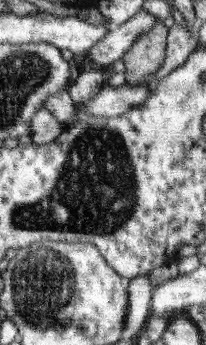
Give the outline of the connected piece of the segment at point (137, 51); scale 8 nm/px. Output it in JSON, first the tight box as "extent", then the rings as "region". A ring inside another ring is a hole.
{"extent":[123,21,168,86],"region":[[[159,21],[123,54],[127,86],[140,86],[144,76],[160,69],[165,61],[167,34],[168,29]]]}

